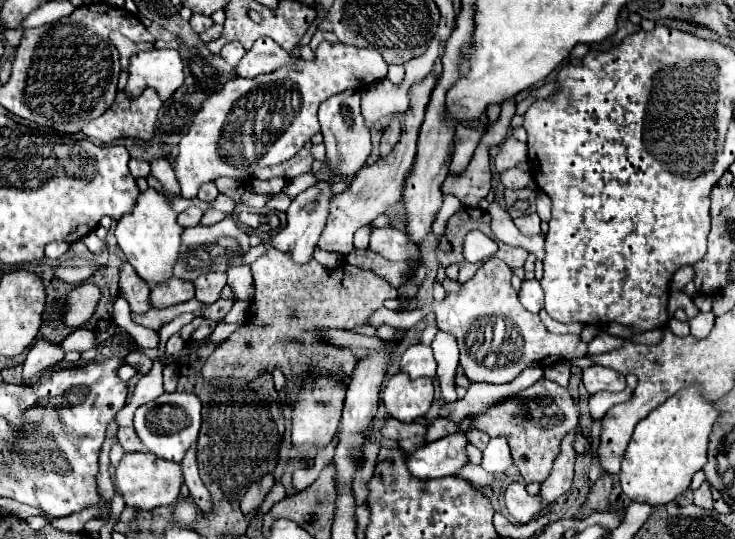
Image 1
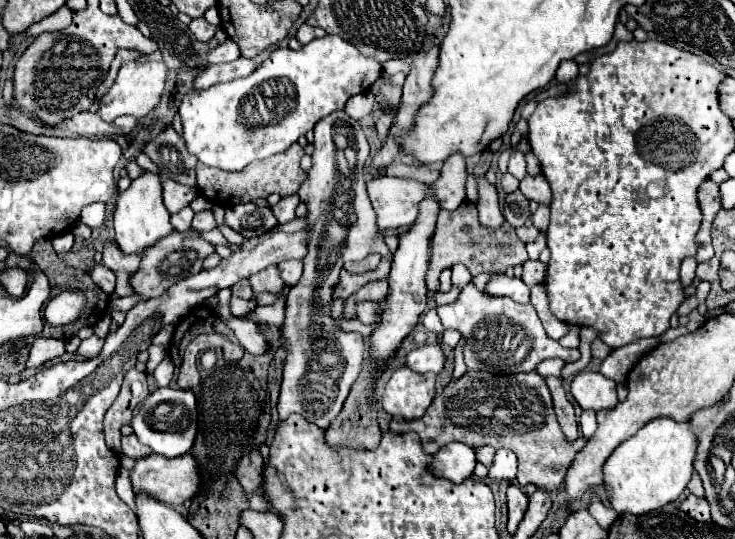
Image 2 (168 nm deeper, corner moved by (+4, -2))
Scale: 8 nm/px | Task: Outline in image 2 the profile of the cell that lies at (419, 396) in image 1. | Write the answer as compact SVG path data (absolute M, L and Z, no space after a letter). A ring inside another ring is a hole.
M408 366L394 370L390 376L382 406L384 410L398 420L418 420L424 416L436 394L436 374L416 374Z

